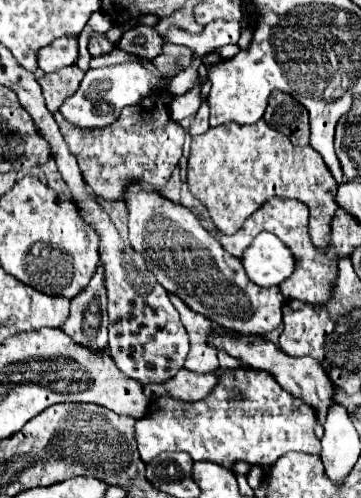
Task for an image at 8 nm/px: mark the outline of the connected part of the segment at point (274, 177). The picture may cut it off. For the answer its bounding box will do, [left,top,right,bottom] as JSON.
[187,118,337,248]

